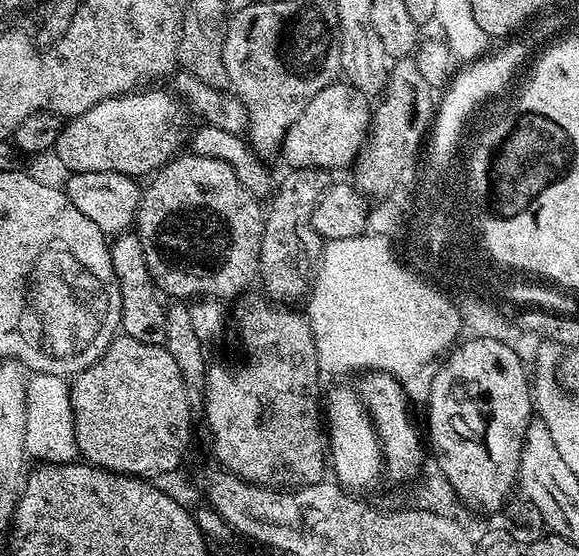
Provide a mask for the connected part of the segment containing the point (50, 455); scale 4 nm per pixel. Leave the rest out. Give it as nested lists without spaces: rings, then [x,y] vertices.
[[[33,372],[27,381],[25,454],[38,463],[66,464],[79,458],[77,438],[74,437],[73,406],[70,405],[71,386],[65,376]]]

